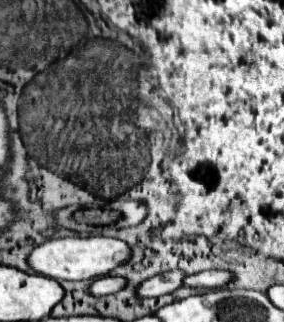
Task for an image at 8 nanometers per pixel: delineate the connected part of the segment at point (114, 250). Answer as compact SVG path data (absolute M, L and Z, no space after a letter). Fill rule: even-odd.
M90 235L90 237L60 237L50 239L38 245L30 257L28 265L50 279L70 279L70 281L82 281L82 279L98 279L106 277L112 269L124 265L132 257L132 247L126 241L104 237L104 235Z

